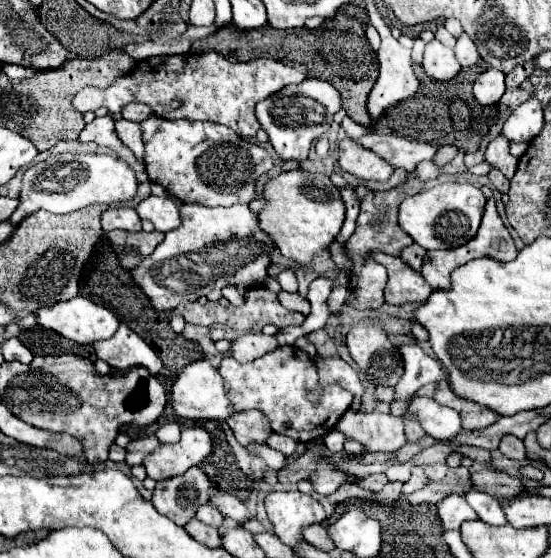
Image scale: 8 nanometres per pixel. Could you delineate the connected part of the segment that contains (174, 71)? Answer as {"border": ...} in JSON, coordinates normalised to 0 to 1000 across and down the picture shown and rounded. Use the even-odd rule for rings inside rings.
{"border":[[[379,91],[379,95],[365,95],[365,99],[321,99],[321,102],[270,102],[260,109],[245,113],[245,124],[212,142],[201,156],[180,163],[169,156],[158,156],[151,163],[143,163],[132,177],[132,188],[140,192],[140,199],[158,203],[158,199],[176,199],[176,195],[194,195],[198,203],[216,203],[230,185],[263,185],[278,195],[281,206],[299,210],[299,213],[358,213],[358,217],[390,217],[390,220],[405,220],[412,228],[419,228],[434,246],[452,249],[463,246],[463,238],[470,235],[470,217],[463,210],[463,188],[477,177],[485,177],[488,170],[495,170],[499,163],[514,159],[517,152],[528,149],[546,149],[554,142],[554,134],[546,134],[539,124],[514,116],[510,109],[499,106],[456,106],[445,113],[423,113],[412,109],[405,99],[397,99],[394,91]],[[314,177],[332,177],[332,192],[325,195],[310,195],[307,185]]]}

